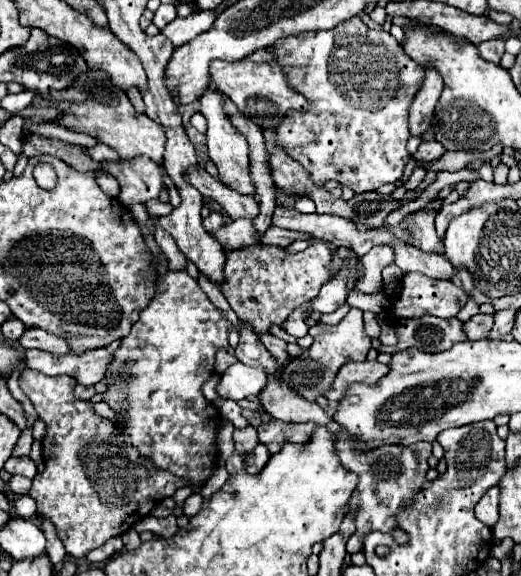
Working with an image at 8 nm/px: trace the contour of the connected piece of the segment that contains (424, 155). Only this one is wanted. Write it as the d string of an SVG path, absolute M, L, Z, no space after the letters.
M436 140L421 142L417 152L412 155L416 161L431 162L446 152L444 146Z

